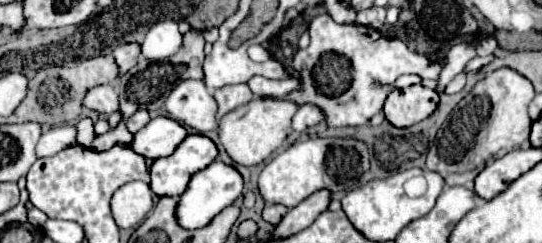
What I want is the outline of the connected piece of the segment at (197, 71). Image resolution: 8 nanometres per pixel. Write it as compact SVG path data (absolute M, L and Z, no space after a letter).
M189 30L185 36L183 36L183 46L181 50L171 56L171 58L165 58L165 60L145 60L145 58L139 58L139 62L125 74L121 76L119 84L117 84L117 92L119 92L119 102L121 102L121 122L111 128L107 134L103 136L97 136L91 144L93 150L109 150L115 142L125 142L129 144L129 130L127 130L127 120L141 108L147 108L147 110L159 110L163 106L163 100L165 96L175 88L177 82L181 80L187 80L187 78L197 78L202 80L203 74L203 62L205 56L193 56L193 52L203 52L203 46L205 46L205 38L201 32L197 30Z

